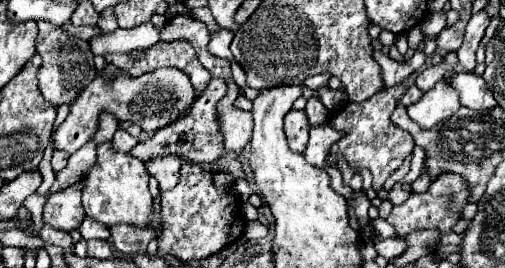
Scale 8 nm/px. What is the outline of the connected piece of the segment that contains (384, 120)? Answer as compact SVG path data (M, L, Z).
M404 86L384 88L376 96L368 98L364 104L348 102L340 112L336 112L330 124L334 128L344 130L346 138L332 146L332 150L328 154L328 162L332 166L336 166L336 158L344 156L354 172L360 172L360 170L368 168L374 176L374 190L382 190L384 180L402 166L404 158L410 156L414 146L416 146L408 132L404 132L400 128L394 128L394 124L390 122L390 114L394 112L402 94L404 94Z

